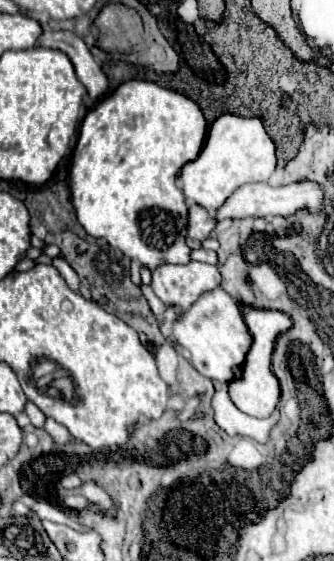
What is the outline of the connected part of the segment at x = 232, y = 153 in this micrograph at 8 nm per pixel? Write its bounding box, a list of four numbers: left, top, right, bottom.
[180,114,276,214]

